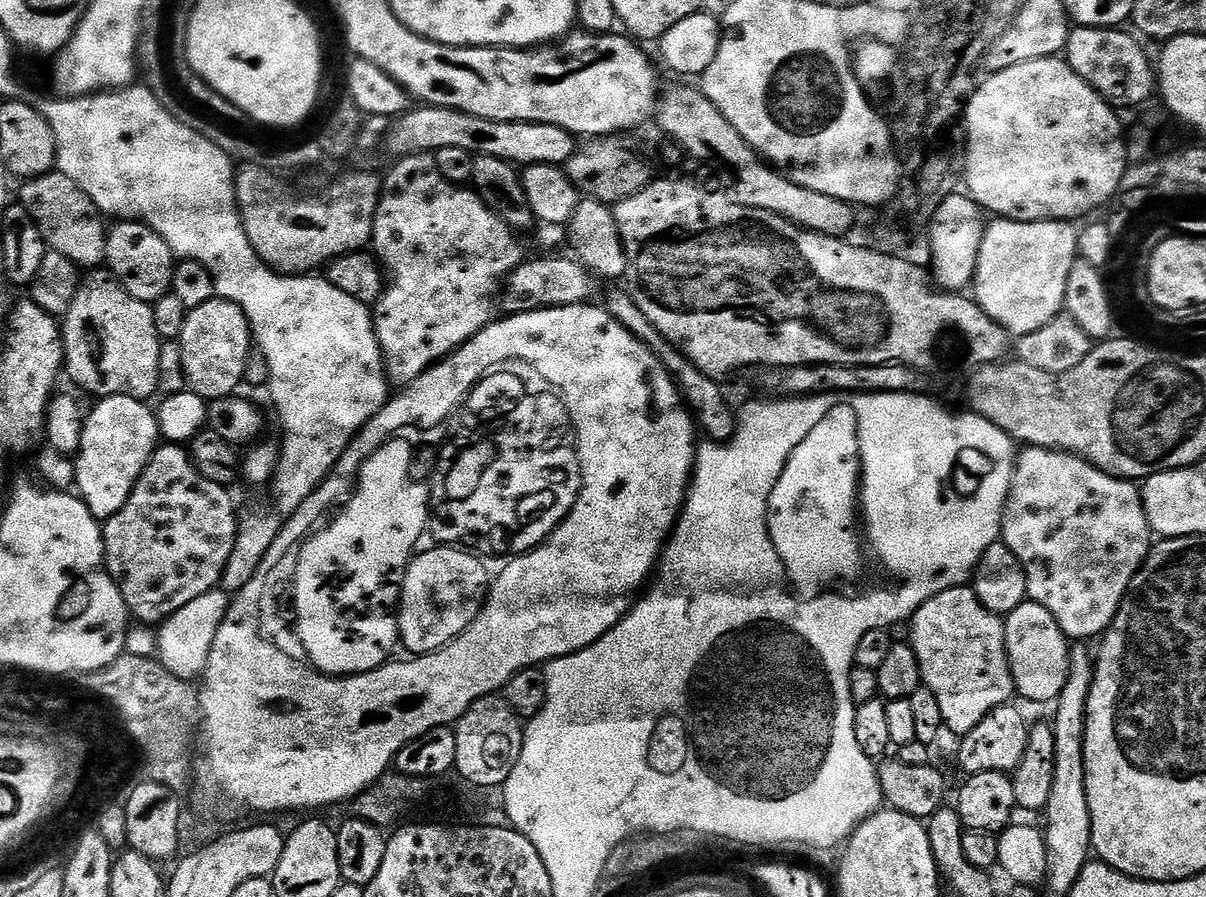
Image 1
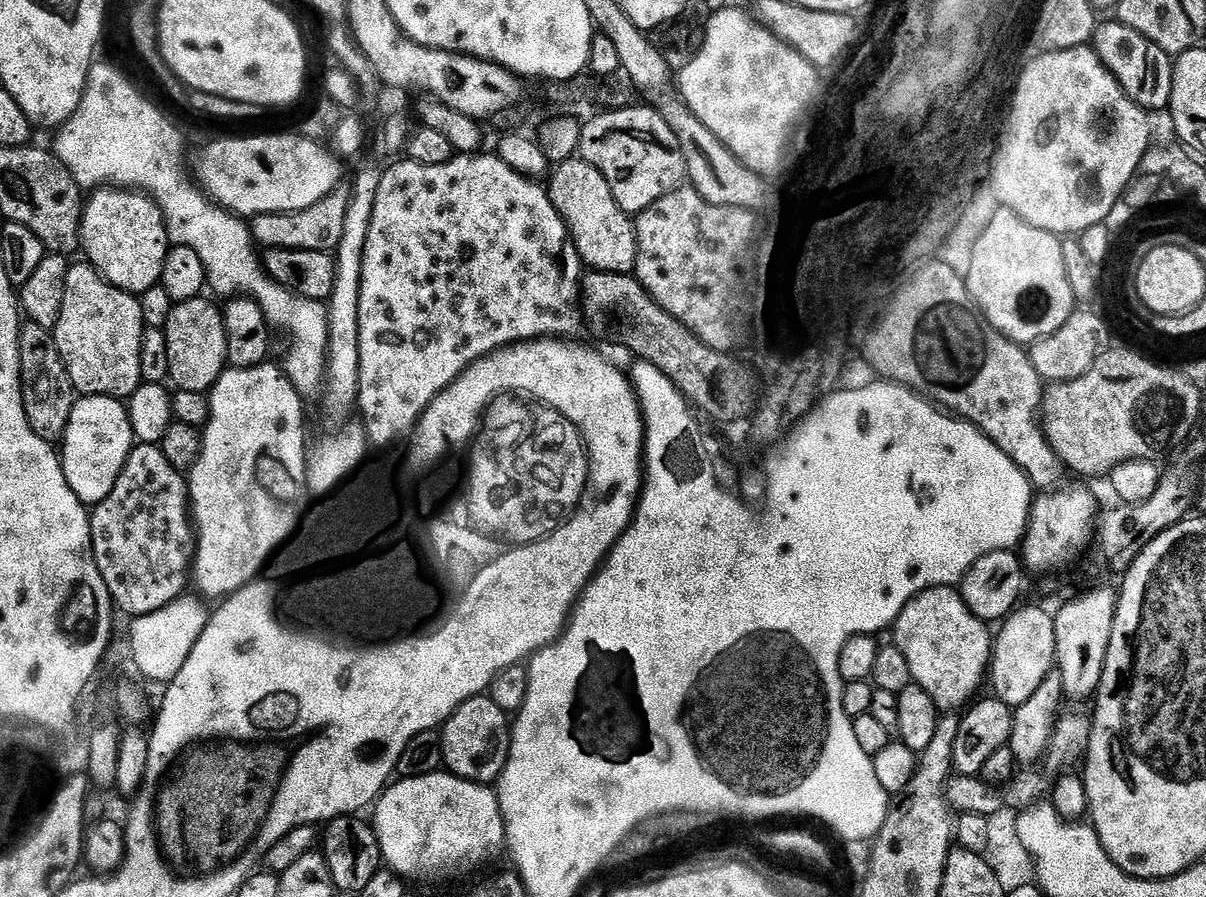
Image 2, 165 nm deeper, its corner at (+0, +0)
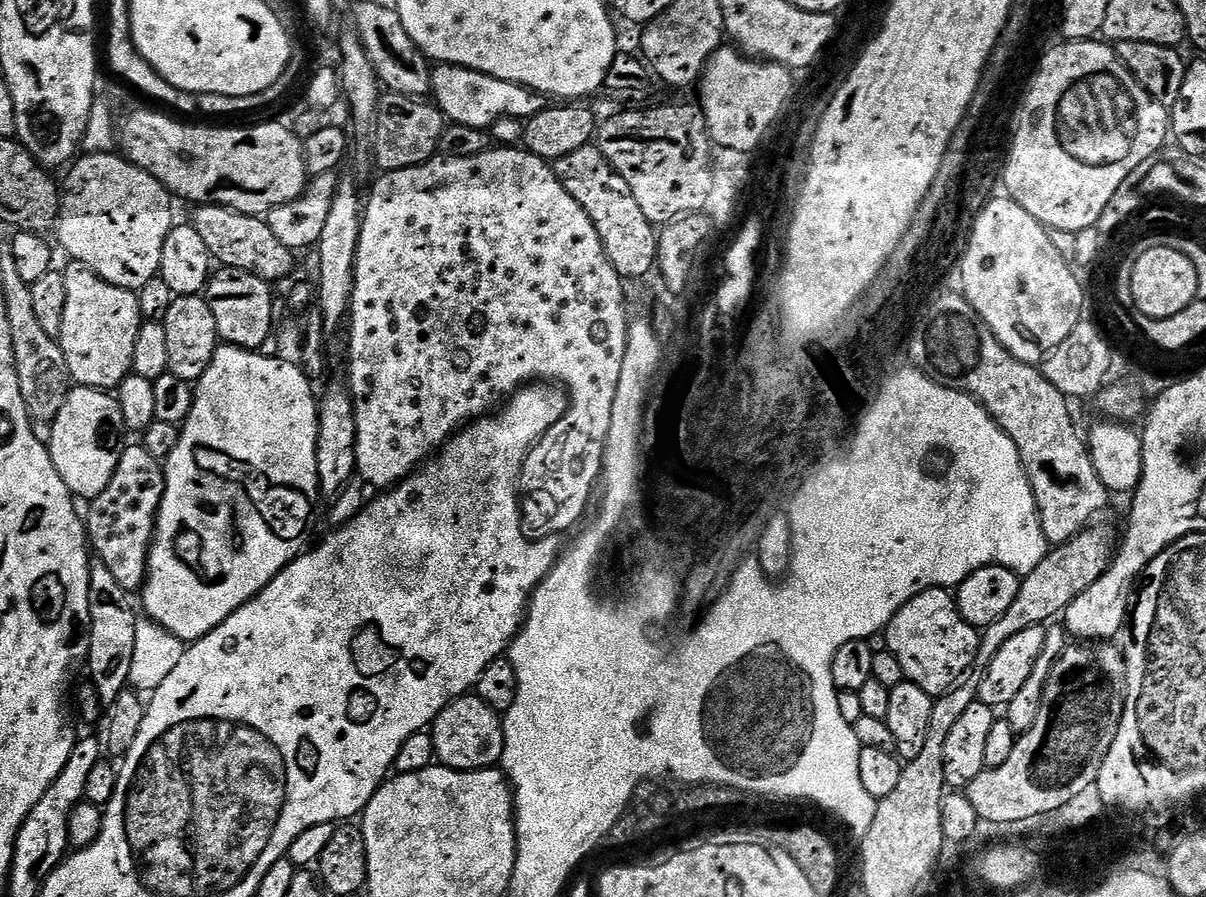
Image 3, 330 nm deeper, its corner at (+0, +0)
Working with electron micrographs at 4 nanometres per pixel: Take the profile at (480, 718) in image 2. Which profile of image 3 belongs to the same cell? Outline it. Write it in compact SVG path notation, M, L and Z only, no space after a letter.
M476 694L459 696L457 700L451 700L440 711L438 718L432 721L430 731L434 738L436 760L443 767L456 768L460 772L473 772L483 768L497 767L504 759L504 722L501 713L495 712L491 706L480 700Z

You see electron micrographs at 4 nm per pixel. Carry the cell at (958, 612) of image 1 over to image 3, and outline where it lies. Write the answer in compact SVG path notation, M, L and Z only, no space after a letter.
M927 588L892 615L888 623L887 651L898 658L905 677L922 686L926 694L939 698L951 692L968 675L978 654L981 633L970 626L956 609L955 595L946 588Z

